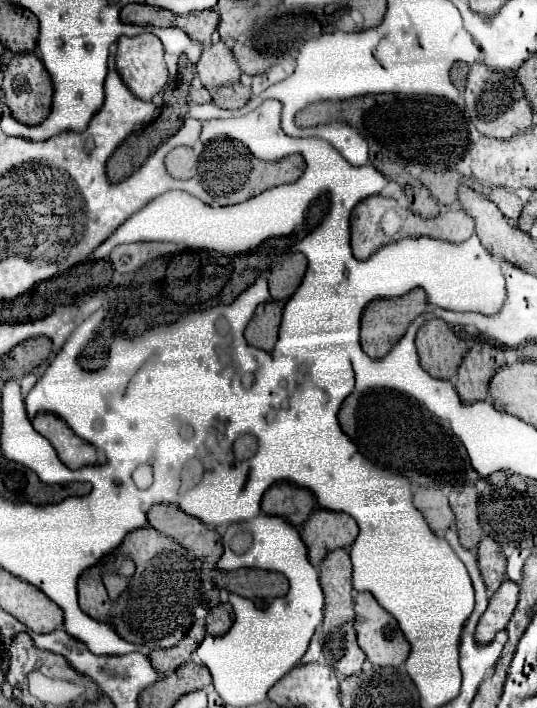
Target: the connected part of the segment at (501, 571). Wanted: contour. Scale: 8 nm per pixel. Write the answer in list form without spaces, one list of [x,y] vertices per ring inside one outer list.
[[[484,538],[478,546],[478,564],[486,588],[496,592],[506,576],[506,556],[492,538]]]

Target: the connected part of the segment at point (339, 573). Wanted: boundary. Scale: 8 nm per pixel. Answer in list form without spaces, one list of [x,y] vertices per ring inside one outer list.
[[[334,550],[330,552],[324,562],[320,564],[320,586],[326,596],[324,606],[324,626],[322,626],[322,650],[326,656],[326,662],[340,674],[350,676],[358,674],[362,668],[362,662],[366,660],[366,654],[356,642],[356,632],[352,628],[354,622],[354,602],[352,602],[352,562],[348,550]]]

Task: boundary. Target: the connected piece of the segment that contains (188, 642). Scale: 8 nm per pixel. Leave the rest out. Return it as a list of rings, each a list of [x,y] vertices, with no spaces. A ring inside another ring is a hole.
[[[202,626],[202,632],[200,634],[188,634],[186,638],[182,638],[174,648],[158,648],[158,650],[152,650],[150,652],[150,662],[154,666],[156,672],[160,674],[168,674],[168,672],[174,672],[176,668],[180,668],[186,660],[190,660],[190,654],[198,648],[200,640],[204,638],[204,626]]]

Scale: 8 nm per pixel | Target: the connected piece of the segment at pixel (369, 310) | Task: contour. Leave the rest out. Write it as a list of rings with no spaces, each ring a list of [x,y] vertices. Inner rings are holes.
[[[420,288],[408,292],[406,296],[400,296],[400,298],[374,300],[372,304],[368,304],[366,310],[364,310],[364,314],[362,314],[362,328],[360,328],[360,344],[362,344],[362,350],[370,358],[374,358],[374,360],[384,358],[394,348],[394,344],[404,336],[404,332],[408,330],[410,322],[426,310],[426,304],[428,304],[426,294]]]

